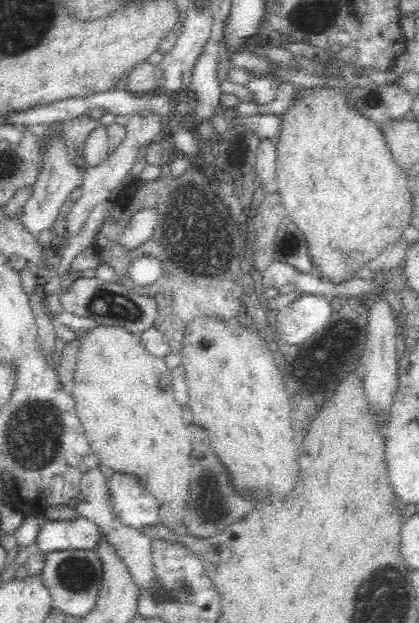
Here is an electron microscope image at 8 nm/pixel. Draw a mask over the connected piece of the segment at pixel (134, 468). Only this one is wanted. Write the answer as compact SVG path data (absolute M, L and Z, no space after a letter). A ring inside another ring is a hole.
M99 324L80 332L73 342L78 352L75 373L69 392L74 400L75 414L89 446L97 453L100 462L115 472L132 472L155 493L159 502L165 503L181 524L181 506L187 496L189 484L189 456L191 436L181 420L181 406L173 398L171 373L163 361L155 360L145 348L139 335L114 324Z

